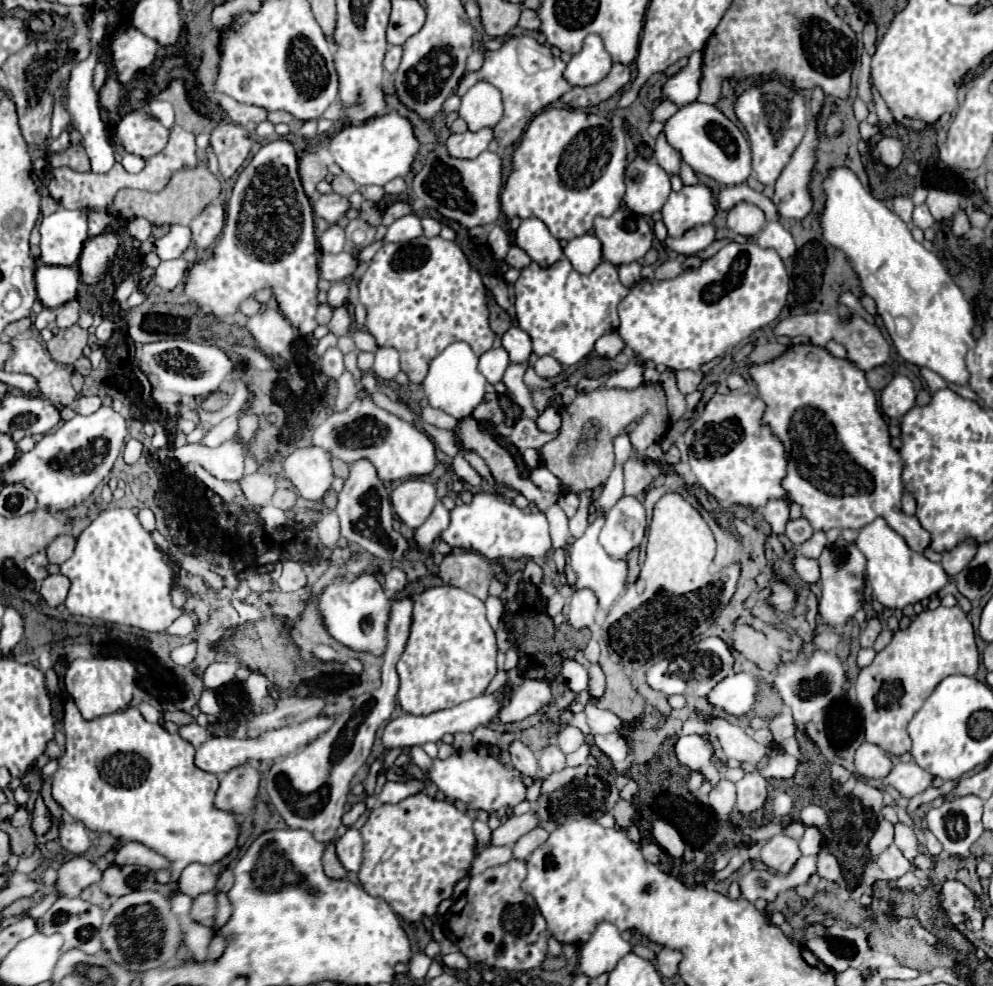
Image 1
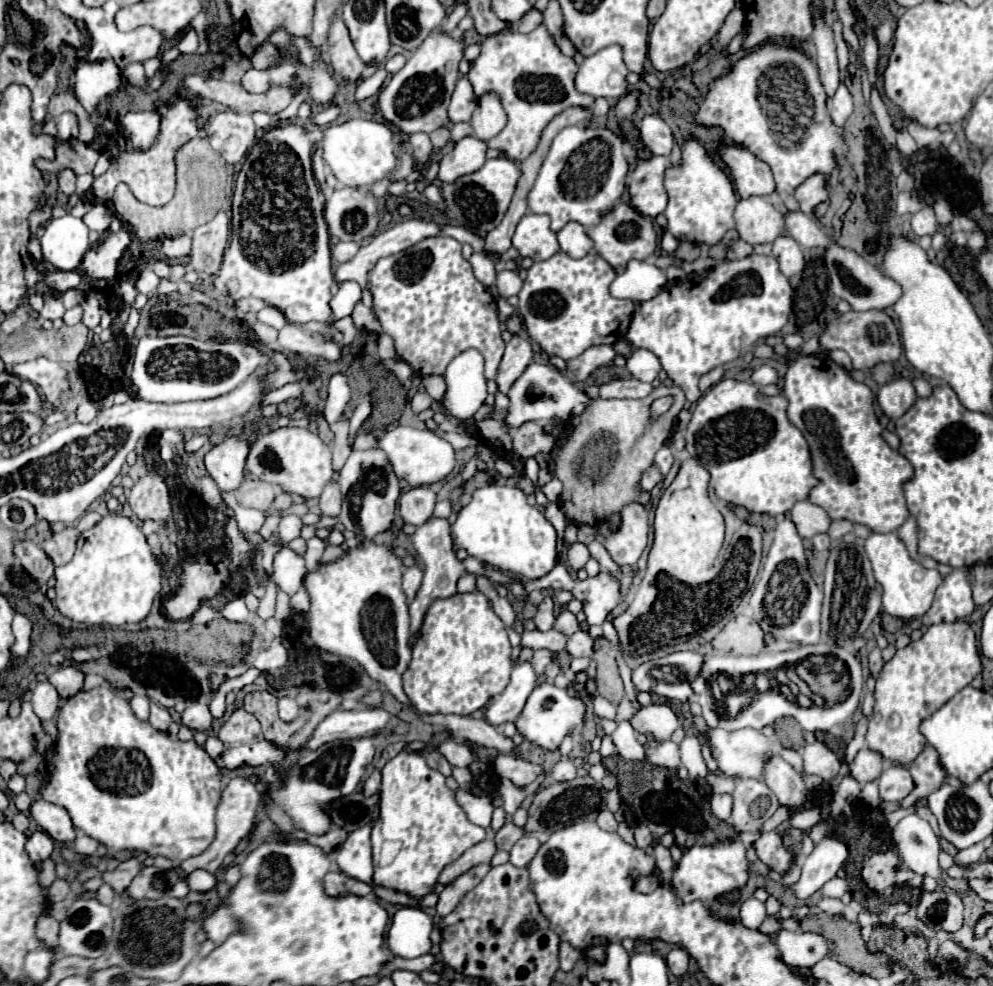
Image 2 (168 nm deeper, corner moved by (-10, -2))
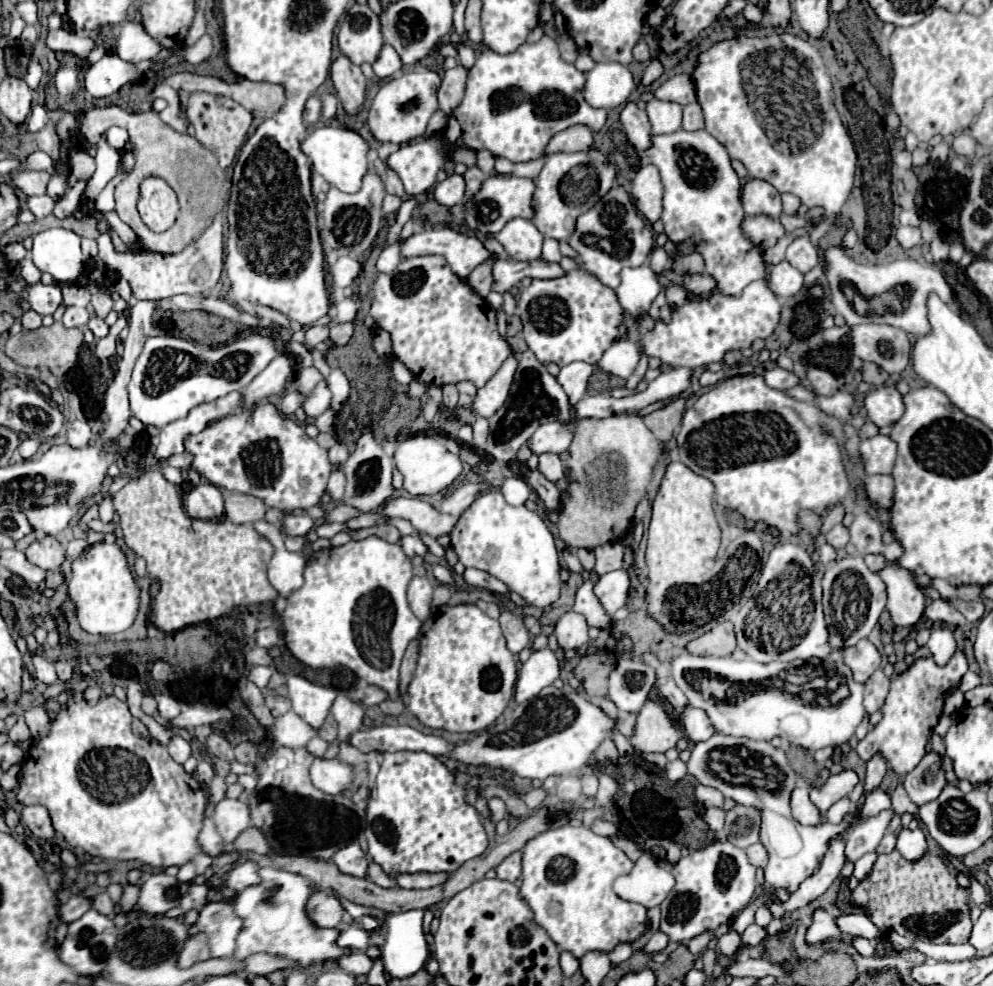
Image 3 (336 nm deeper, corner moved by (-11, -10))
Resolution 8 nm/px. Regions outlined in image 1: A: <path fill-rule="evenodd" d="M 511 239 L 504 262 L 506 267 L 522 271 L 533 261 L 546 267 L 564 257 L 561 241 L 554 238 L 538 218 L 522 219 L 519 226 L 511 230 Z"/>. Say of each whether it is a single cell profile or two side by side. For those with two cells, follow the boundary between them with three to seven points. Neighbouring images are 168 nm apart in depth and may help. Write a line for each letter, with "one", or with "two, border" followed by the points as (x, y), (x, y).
A: two, border (512, 239), (522, 250), (533, 260)

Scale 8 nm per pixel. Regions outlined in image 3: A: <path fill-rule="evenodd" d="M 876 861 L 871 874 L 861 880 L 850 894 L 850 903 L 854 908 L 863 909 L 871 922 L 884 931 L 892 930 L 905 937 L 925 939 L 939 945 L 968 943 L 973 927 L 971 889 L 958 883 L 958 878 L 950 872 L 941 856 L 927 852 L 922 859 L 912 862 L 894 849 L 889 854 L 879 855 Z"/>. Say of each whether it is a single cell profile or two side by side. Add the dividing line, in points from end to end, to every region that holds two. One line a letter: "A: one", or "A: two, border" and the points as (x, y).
A: one

